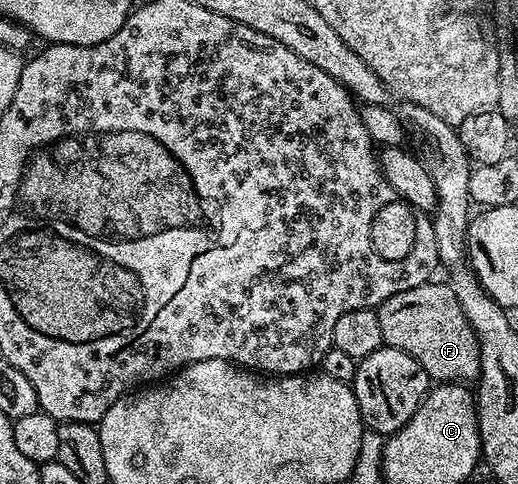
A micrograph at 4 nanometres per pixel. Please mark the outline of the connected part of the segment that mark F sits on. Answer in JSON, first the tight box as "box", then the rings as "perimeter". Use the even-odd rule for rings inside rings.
{"box":[375,281,480,384],"perimeter":[[[429,281],[406,289],[380,304],[375,312],[376,327],[380,330],[383,346],[410,353],[410,357],[426,369],[429,380],[437,384],[479,380],[480,347],[460,309],[456,294],[447,282]]]}

